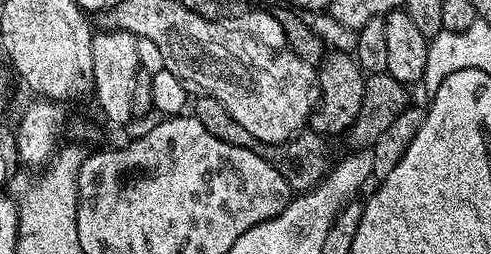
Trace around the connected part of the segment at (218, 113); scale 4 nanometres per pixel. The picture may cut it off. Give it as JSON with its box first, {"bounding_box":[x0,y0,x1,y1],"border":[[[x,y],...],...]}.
{"bounding_box":[194,95,326,192],"border":[[[201,95],[195,99],[195,102],[196,110],[194,110],[194,116],[200,120],[208,132],[218,139],[224,140],[225,143],[236,144],[238,147],[246,147],[249,150],[256,150],[262,159],[268,160],[269,163],[277,168],[293,191],[305,192],[313,189],[325,175],[326,148],[323,144],[325,141],[321,135],[308,130],[295,135],[293,140],[288,143],[258,143],[250,132],[245,131],[244,128],[231,120],[230,114],[226,112],[215,98]]]}

